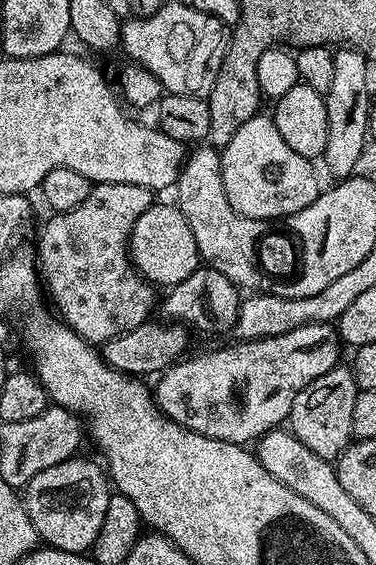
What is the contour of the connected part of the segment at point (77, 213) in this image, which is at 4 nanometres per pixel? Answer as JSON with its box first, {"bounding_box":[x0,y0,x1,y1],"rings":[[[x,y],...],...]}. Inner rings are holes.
{"bounding_box":[36,182,156,344],"rings":[[[100,182],[91,185],[88,197],[76,204],[76,208],[51,213],[51,218],[47,220],[46,227],[38,238],[36,262],[40,267],[45,293],[62,321],[88,343],[101,344],[132,328],[140,328],[140,324],[144,324],[153,315],[150,313],[154,308],[156,310],[155,287],[135,270],[128,249],[131,228],[136,224],[140,212],[154,205],[155,201],[155,191],[140,184]]]}

